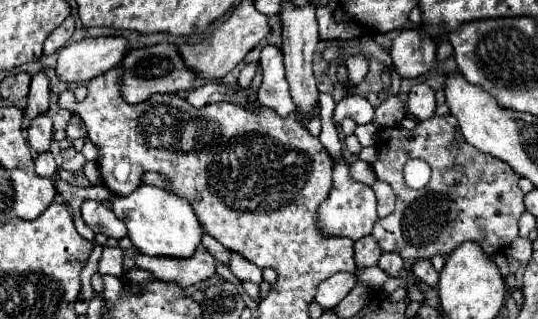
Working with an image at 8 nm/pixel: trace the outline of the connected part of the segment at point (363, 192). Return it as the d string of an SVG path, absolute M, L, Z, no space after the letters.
M346 160L334 162L334 188L330 196L320 204L316 210L318 216L318 232L326 238L330 236L342 236L350 240L360 240L372 232L372 226L376 222L376 196L370 186L360 184L350 174L350 164Z

